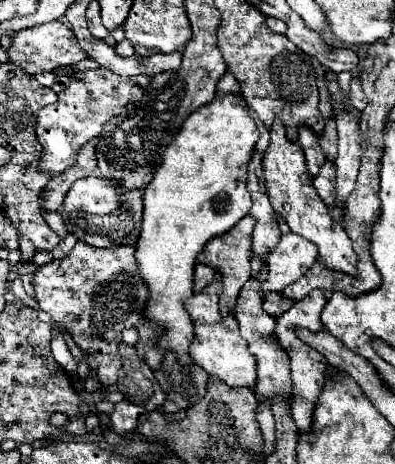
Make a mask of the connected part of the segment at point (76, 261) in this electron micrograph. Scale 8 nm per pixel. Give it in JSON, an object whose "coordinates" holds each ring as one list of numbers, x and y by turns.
{"coordinates":[[77,243,65,259,39,267,31,277,39,307,49,313,65,333,71,333,79,347,93,347,101,381,113,385,121,367,121,353,117,347,121,331,139,323,147,299,145,285,137,275,135,247,119,245,101,249]]}

